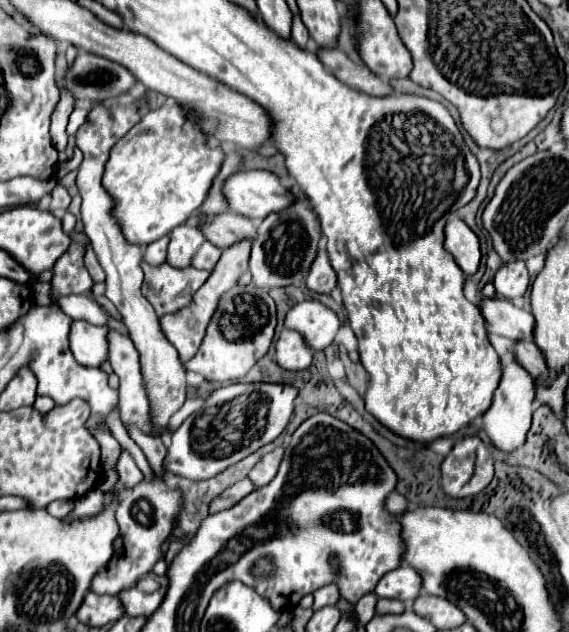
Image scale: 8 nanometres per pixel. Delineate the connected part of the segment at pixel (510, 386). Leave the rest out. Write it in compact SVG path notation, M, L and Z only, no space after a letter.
M511 357L509 363L501 361L501 379L499 379L497 391L493 393L493 403L483 415L483 427L485 427L487 435L491 437L491 441L497 449L513 451L525 443L527 431L531 427L533 399L535 399L533 377L527 375L527 371L517 363L515 357Z

